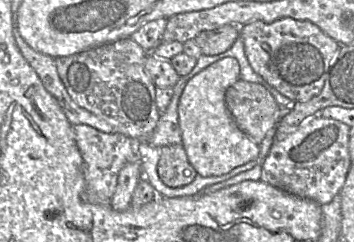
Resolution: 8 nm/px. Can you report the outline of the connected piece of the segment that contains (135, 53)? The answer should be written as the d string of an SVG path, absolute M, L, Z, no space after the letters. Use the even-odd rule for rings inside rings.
M130 38L120 39L69 56L54 59L58 75L72 100L110 124L118 133L138 141L146 141L156 127L160 111L156 105L156 86L145 69L146 52Z

